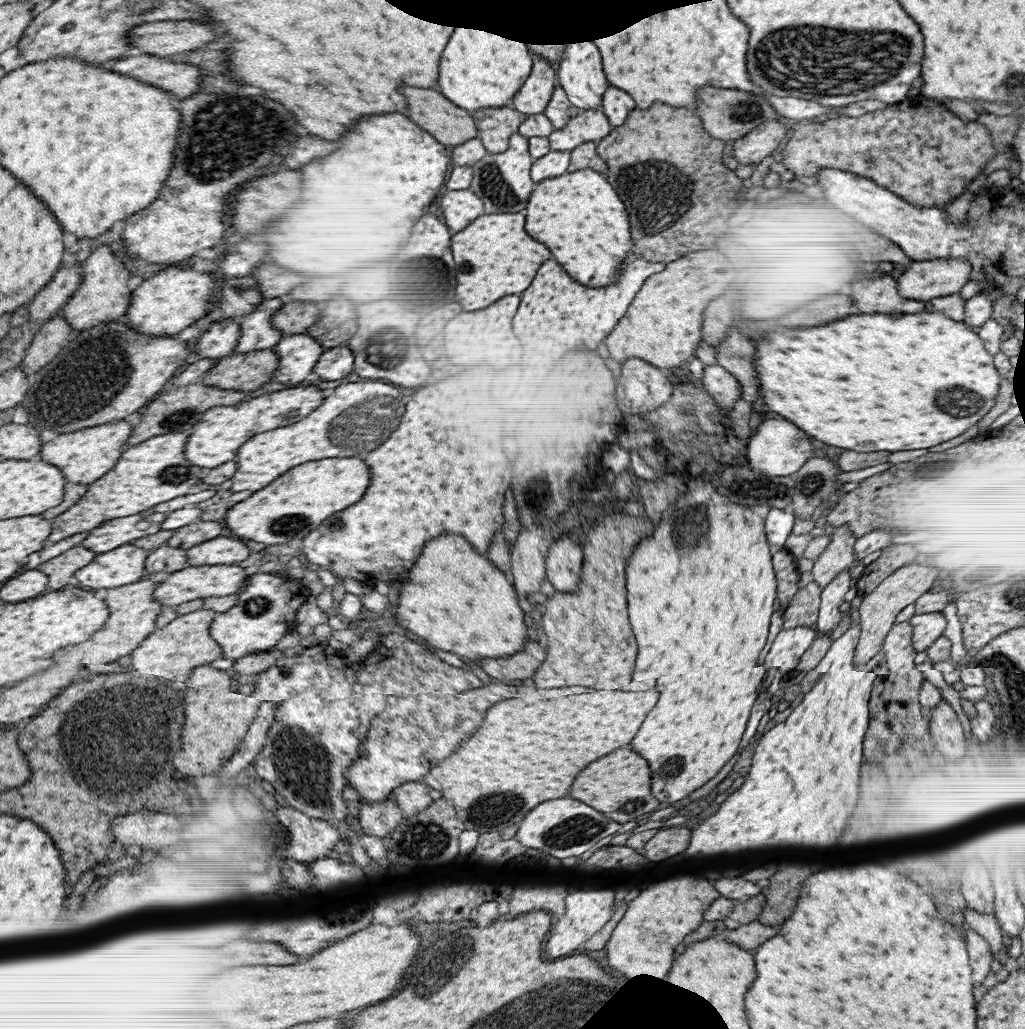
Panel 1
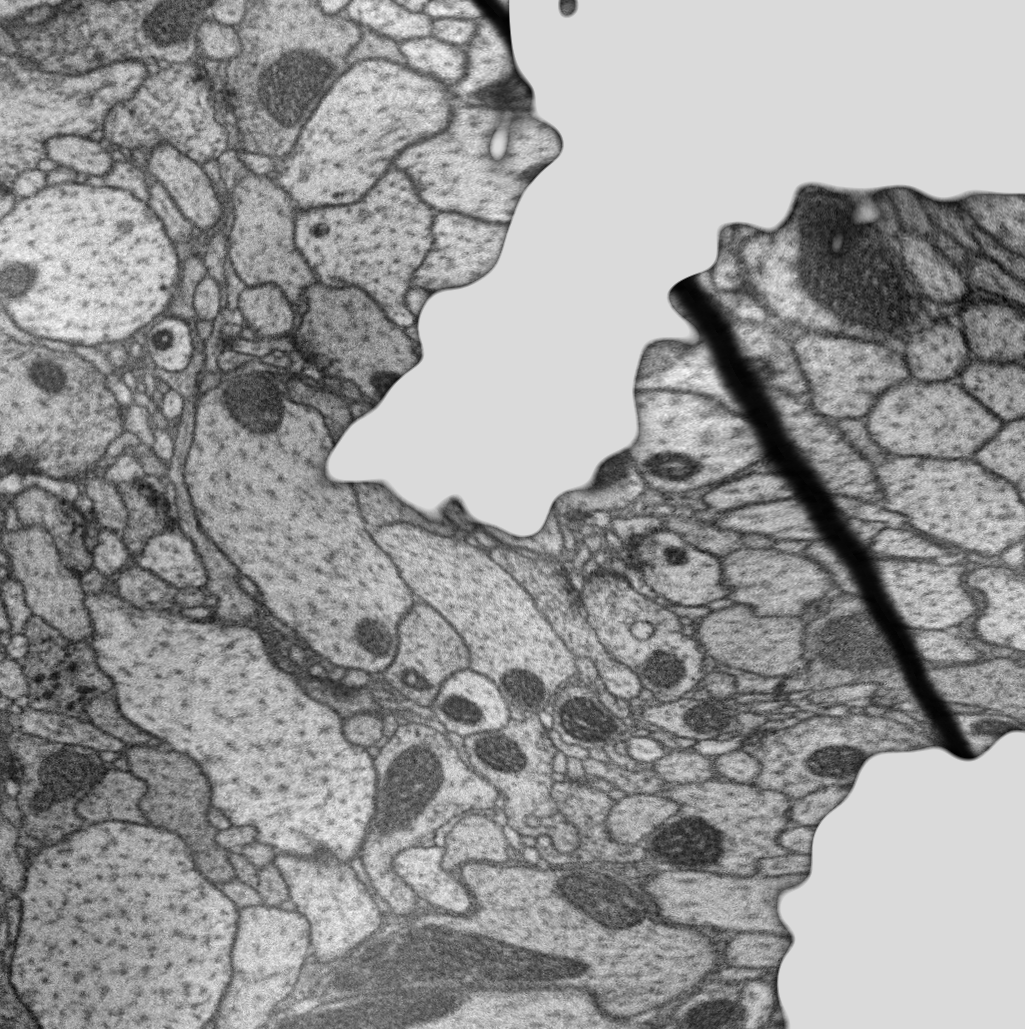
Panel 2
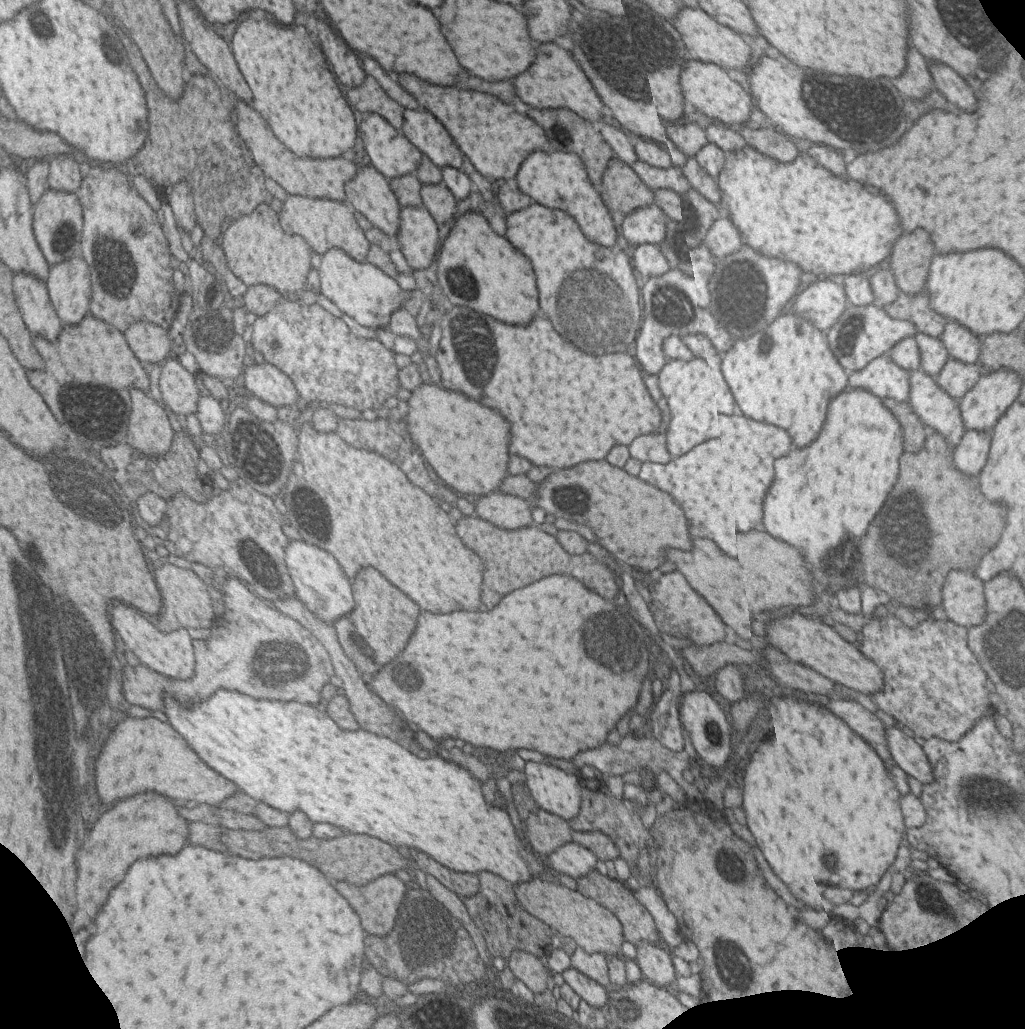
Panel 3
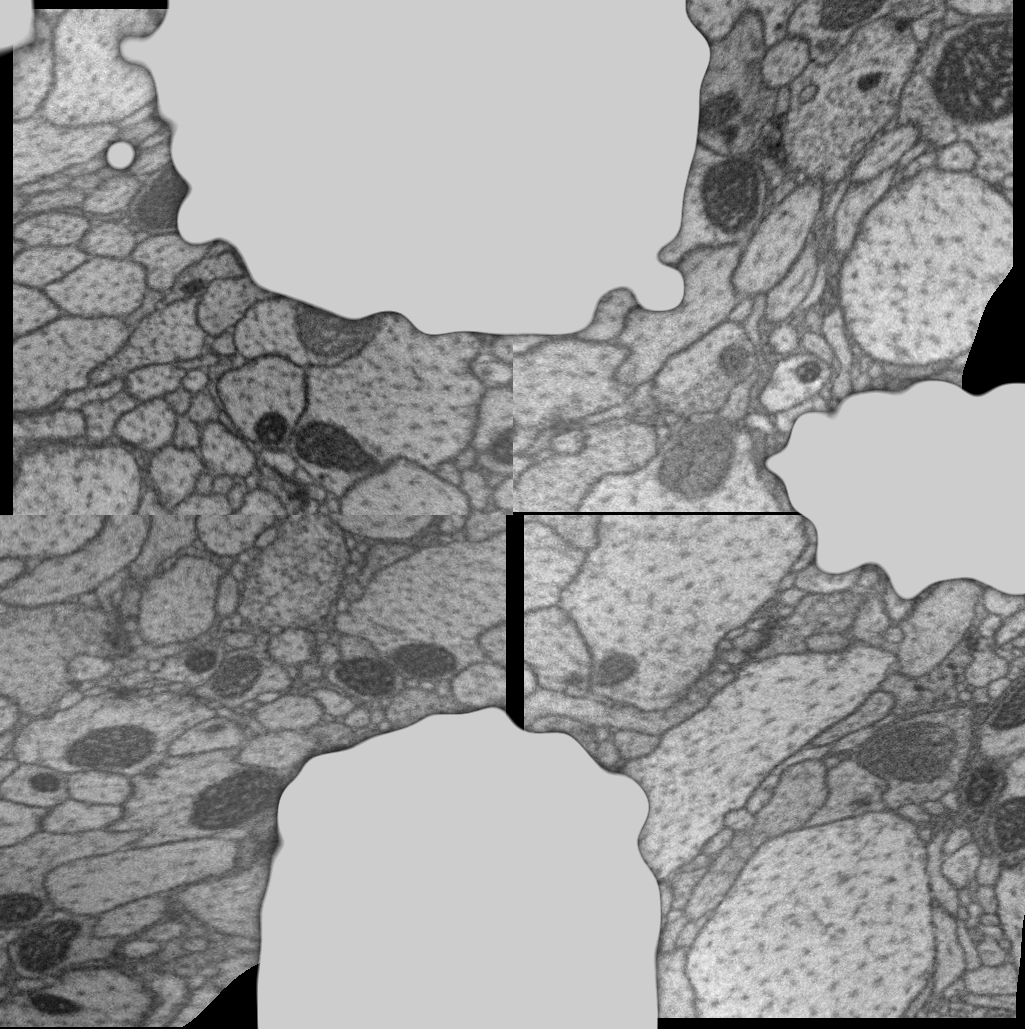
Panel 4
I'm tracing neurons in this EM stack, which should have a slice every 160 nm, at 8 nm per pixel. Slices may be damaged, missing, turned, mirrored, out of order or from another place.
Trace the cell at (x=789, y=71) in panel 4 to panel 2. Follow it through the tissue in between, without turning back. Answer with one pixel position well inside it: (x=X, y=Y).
(x=218, y=42)

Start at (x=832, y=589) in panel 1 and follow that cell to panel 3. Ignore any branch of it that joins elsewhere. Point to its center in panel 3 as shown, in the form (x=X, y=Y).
(x=574, y=859)

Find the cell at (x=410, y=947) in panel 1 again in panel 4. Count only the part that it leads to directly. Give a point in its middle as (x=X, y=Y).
(x=88, y=886)

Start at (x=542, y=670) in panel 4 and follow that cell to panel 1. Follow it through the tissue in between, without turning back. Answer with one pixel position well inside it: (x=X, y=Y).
(x=616, y=782)

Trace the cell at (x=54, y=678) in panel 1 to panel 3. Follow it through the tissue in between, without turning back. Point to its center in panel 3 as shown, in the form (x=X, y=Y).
(x=212, y=53)

